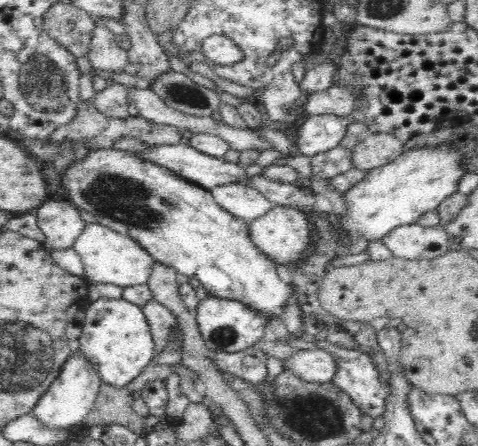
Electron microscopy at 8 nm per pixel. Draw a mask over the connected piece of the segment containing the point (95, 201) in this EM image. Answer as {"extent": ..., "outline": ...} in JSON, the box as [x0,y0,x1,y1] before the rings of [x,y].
{"extent":[61,148,293,319],"outline":[[[113,148],[99,150],[90,149],[82,160],[74,161],[73,164],[69,165],[68,168],[64,170],[61,178],[63,188],[65,188],[67,194],[69,194],[68,197],[70,198],[71,203],[76,207],[83,208],[85,212],[93,214],[97,223],[135,239],[135,241],[137,241],[154,258],[155,262],[173,268],[183,279],[195,278],[209,295],[223,299],[237,300],[238,302],[249,306],[251,309],[265,314],[268,319],[276,315],[277,317],[282,318],[283,312],[285,312],[285,306],[289,304],[289,298],[291,297],[291,294],[293,294],[291,286],[285,284],[285,282],[279,278],[275,268],[276,265],[253,244],[249,234],[249,227],[245,223],[245,220],[237,218],[230,212],[227,212],[224,208],[221,208],[207,189],[204,189],[187,179],[181,178],[168,168],[135,157],[132,153]]]}

